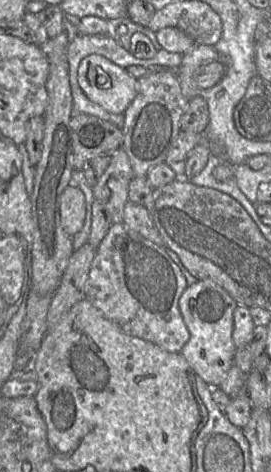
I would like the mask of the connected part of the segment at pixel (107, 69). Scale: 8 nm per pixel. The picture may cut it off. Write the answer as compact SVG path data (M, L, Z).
M98 54L80 62L77 81L90 101L114 114L124 114L137 94L137 78Z

